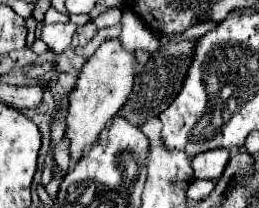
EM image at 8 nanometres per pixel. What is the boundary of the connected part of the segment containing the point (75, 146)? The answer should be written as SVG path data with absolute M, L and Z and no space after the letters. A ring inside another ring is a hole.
M110 39L104 41L96 53L86 61L86 65L82 67L76 87L70 93L70 111L68 111L68 127L66 127L66 139L70 143L70 161L78 161L82 159L82 155L86 155L86 151L90 151L90 147L94 147L94 143L98 141L102 129L114 119L114 115L124 107L128 93L132 91L132 83L134 83L134 53L126 51L120 47L118 39Z

